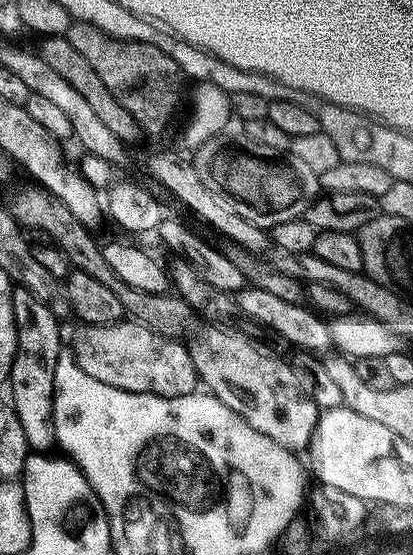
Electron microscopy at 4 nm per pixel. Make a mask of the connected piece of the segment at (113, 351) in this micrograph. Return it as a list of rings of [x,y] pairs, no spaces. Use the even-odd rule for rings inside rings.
[[[128,318],[110,324],[84,324],[81,329],[72,340],[70,352],[76,357],[77,366],[90,374],[90,378],[98,378],[98,382],[106,382],[106,386],[118,390],[145,392],[155,396],[185,396],[197,391],[198,377],[192,355],[183,343],[179,344],[179,339],[158,334]]]

